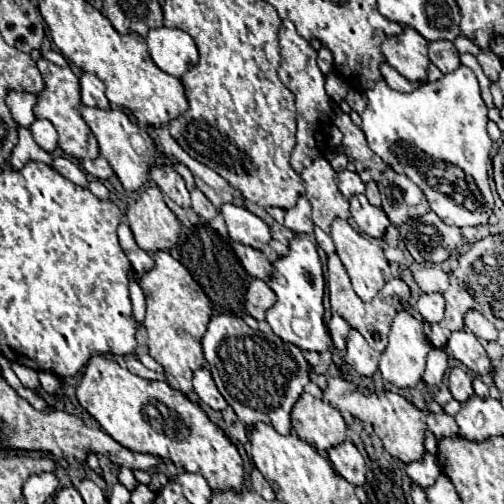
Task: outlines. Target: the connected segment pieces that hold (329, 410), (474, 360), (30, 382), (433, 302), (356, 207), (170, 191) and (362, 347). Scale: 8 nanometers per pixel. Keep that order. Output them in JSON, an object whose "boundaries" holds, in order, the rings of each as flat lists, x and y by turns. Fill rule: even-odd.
{"boundaries":[[[303,392,291,410,293,432,315,446,317,450,327,450,345,440,345,420,339,410,329,406,325,400]],[[467,328,451,334,451,338,449,338,447,346,445,346,445,352,449,356,457,358,459,362,463,362,469,370,473,370,479,376,485,374,485,372,491,372,487,352,483,350,483,346,475,338,475,334,471,330,467,330]],[[15,364,15,374,17,378,23,382,23,386,35,390,39,386,39,380,37,380,37,372,27,368,27,366,21,366,21,364]],[[423,294,417,302,419,312,427,324,437,324,443,320,443,310,445,310,445,300,441,294]],[[357,194,349,200,351,204,351,216,357,222,359,230,365,232,371,238,383,238,387,228,391,226,389,218,385,216,385,212,377,206,371,206,367,202,365,194]],[[161,164,161,166,153,166,151,168,151,180,161,188,161,192,165,196,169,196,173,202,177,202,179,206,183,208,189,208,191,206,191,200,189,200,189,192,185,188,185,182,183,178,167,164]],[[351,330,349,338,347,338,347,354,345,354,345,362,359,372,361,376,373,376,377,372,379,366,379,354,365,342,365,338,357,332]]]}

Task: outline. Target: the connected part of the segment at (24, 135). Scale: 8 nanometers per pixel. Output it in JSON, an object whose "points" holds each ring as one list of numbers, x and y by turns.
{"points":[[19,128,19,142,17,146,13,148,13,154,11,154,11,164,21,170,27,162,43,162,43,164,53,164,53,156,45,150,41,150,37,146,37,142,33,140,33,134,27,130,27,128]]}

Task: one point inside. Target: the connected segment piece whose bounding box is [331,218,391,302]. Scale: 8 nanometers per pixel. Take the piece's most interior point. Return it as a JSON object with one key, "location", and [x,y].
{"location":[365,262]}

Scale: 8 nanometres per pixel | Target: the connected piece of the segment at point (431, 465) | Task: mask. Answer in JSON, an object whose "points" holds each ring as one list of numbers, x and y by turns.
{"points":[[425,454,421,460,407,464,407,476,411,478,413,484,429,488,435,484,435,480,439,478,441,470,437,464,437,458,431,454]]}

